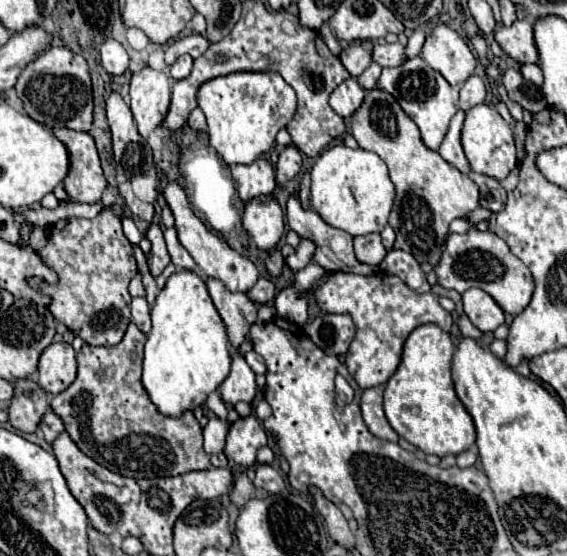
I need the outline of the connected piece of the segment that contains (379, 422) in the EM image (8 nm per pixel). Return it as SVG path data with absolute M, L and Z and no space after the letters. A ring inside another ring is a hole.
M384 385L364 391L362 401L360 401L362 417L364 417L364 423L368 425L368 429L376 437L386 439L386 441L398 441L398 433L390 427L390 423L384 415L384 409L382 409L382 391L384 391Z

